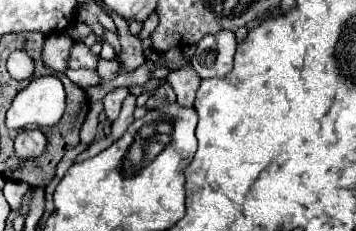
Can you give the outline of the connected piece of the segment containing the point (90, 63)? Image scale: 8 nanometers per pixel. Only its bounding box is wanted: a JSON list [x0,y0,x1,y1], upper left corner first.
[67,42,97,68]

